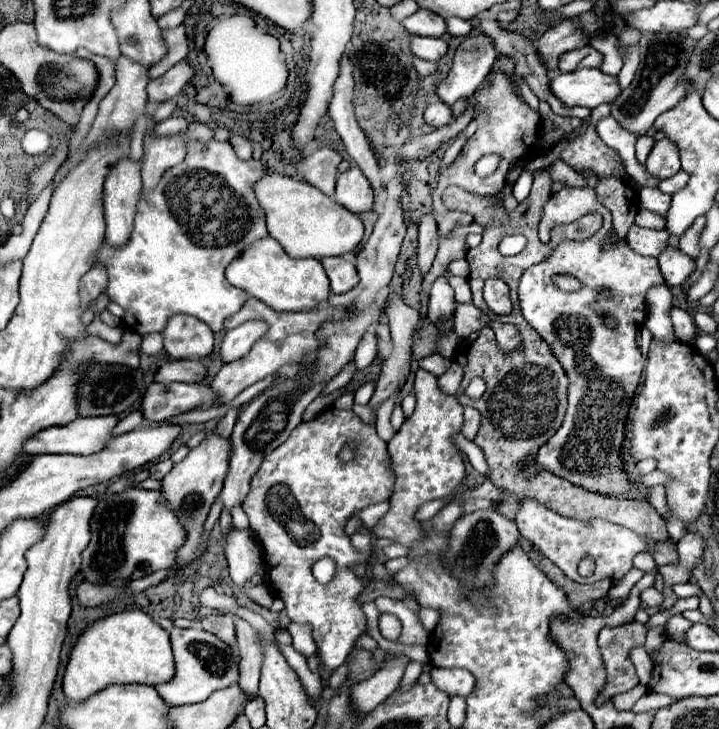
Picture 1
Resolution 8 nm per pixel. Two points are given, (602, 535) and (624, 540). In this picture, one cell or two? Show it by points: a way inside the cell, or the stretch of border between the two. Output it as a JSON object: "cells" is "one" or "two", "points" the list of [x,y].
{"cells":"one","points":[[613,535]]}

